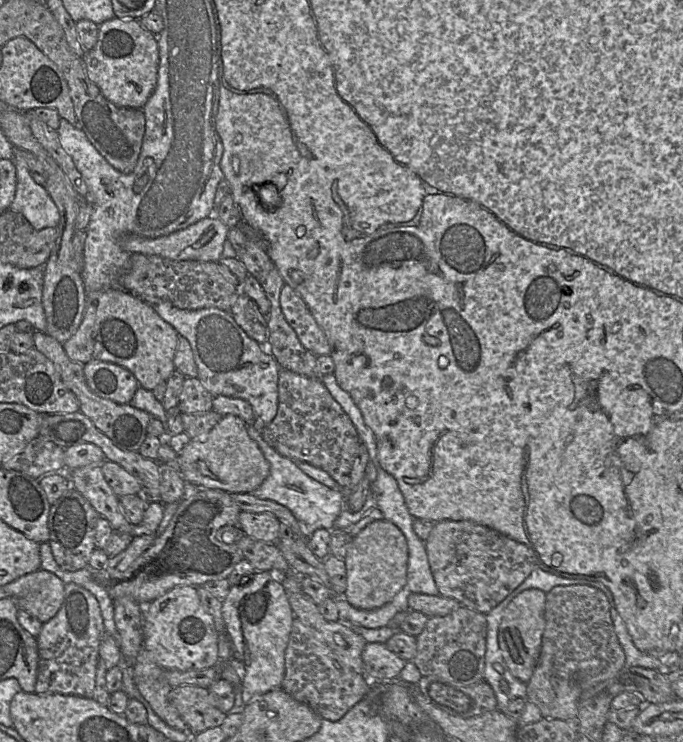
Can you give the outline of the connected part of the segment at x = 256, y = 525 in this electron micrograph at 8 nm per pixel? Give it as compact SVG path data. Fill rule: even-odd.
M240 511L238 525L254 539L268 543L275 543L279 539L280 522L269 513Z

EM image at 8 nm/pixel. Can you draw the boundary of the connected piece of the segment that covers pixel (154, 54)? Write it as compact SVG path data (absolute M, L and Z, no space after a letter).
M114 17L99 25L95 46L85 52L82 61L92 83L113 104L142 109L153 93L158 77L158 36L146 30L139 20Z

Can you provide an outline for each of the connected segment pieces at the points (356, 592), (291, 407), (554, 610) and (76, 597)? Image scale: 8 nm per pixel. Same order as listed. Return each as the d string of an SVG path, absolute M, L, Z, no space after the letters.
M376 520L351 538L344 562L346 589L343 598L355 608L376 609L390 602L407 581L408 544L397 526L388 520Z
M281 369L278 380L278 411L275 418L261 431L263 439L279 454L292 460L307 462L327 472L341 489L350 482L350 472L361 440L349 416L331 396L320 378L308 378Z
M570 585L556 586L546 593L541 653L526 685L527 699L539 708L543 718L577 720L581 694L586 689L614 677L625 666L625 654L614 630L610 604L601 590L586 585Z
M66 583L64 600L54 617L43 623L36 637L39 655L37 694L60 693L94 697L99 648L105 637L104 621L97 599L85 588Z

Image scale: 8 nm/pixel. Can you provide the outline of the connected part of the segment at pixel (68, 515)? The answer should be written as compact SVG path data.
M70 486L50 507L48 527L49 545L57 564L66 571L76 571L88 567L95 547L96 521L99 514L91 504Z

